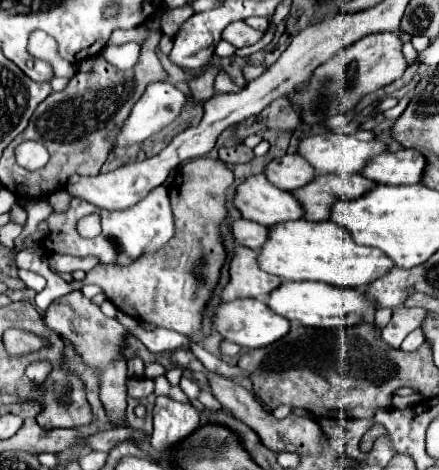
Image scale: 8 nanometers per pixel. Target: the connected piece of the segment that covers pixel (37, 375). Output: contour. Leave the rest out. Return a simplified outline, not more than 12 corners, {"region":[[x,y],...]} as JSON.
{"region":[[34,361],[26,377],[42,385],[52,371],[50,361]]}

